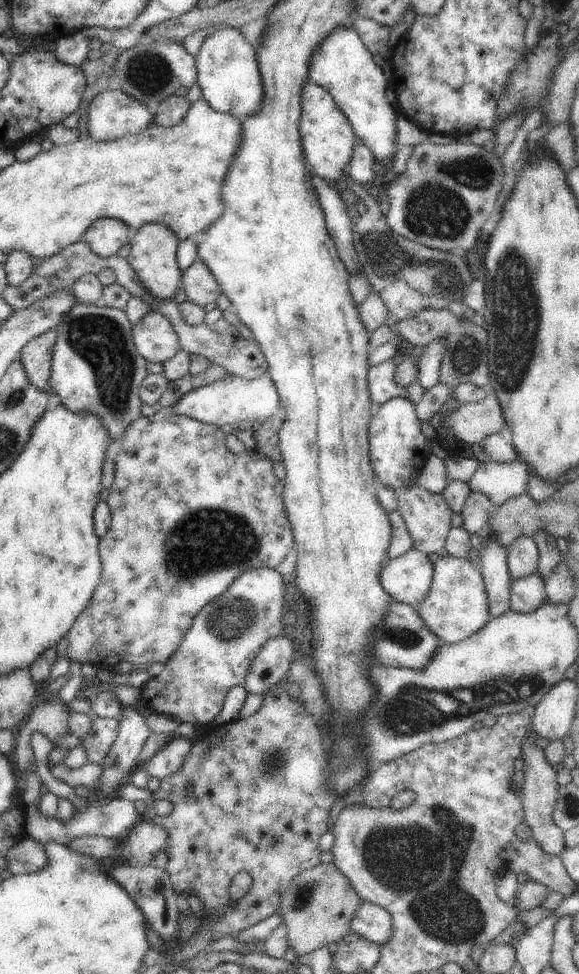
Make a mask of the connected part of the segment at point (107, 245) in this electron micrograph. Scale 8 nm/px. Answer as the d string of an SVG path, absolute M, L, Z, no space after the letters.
M103 218L93 222L81 239L98 256L113 257L130 235L130 228L125 222L114 218Z

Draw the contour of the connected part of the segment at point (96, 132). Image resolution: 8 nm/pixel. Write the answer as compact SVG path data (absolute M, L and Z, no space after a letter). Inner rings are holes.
M106 90L95 96L89 104L87 125L90 140L115 141L123 136L140 132L155 118L154 112L137 100L131 99L123 90Z

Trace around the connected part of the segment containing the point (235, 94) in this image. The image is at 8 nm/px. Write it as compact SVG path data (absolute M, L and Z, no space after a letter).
M216 27L214 34L209 36L196 57L197 82L202 91L202 98L221 113L237 116L242 122L250 116L257 115L264 102L264 89L257 54L246 41L240 29L236 27L222 30Z

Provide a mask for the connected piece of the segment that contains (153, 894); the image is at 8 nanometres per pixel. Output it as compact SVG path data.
M148 865L143 869L134 867L118 866L112 872L113 880L127 892L127 895L135 902L141 910L147 922L151 924L151 932L156 936L156 940L170 941L173 943L177 929L180 907L174 894L174 886L170 880L168 871L153 865Z

